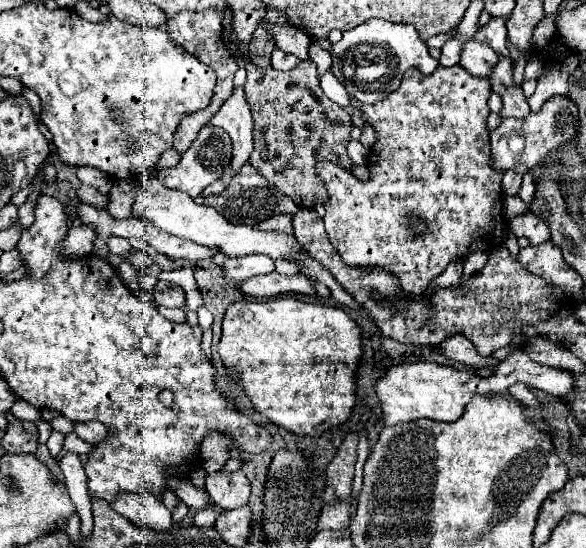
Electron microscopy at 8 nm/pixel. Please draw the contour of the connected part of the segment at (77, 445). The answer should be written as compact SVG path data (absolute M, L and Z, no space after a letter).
M74 432L67 433L64 439L63 449L57 455L57 464L61 462L62 457L67 452L75 452L78 454L89 454L93 450L93 446L79 438Z

